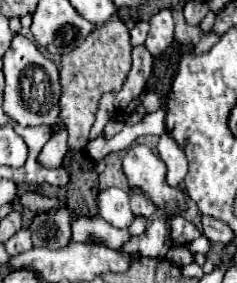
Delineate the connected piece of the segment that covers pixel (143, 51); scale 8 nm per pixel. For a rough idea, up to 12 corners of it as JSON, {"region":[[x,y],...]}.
{"region":[[144,45],[132,49],[132,69],[116,109],[136,99],[150,77],[152,55]]}

